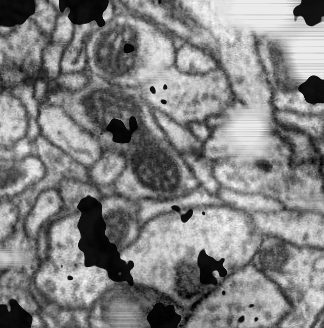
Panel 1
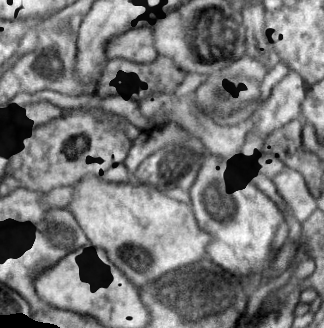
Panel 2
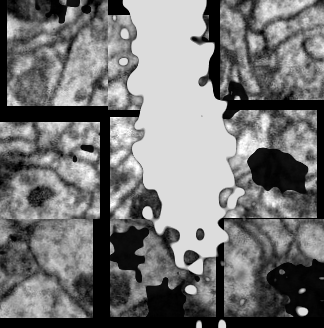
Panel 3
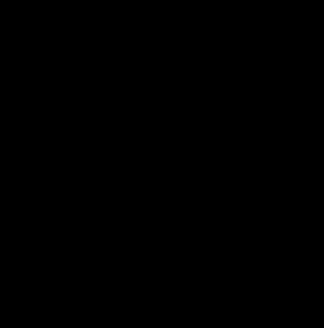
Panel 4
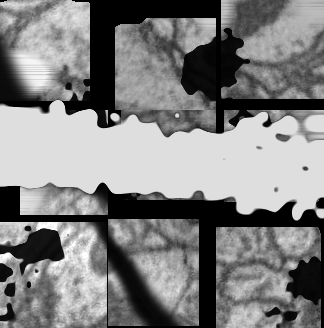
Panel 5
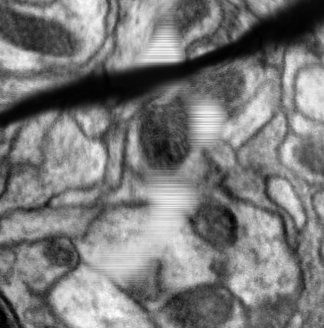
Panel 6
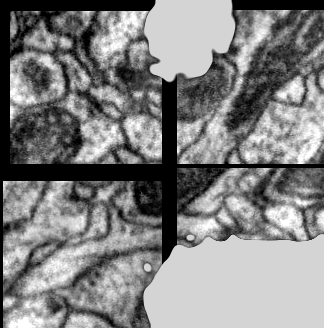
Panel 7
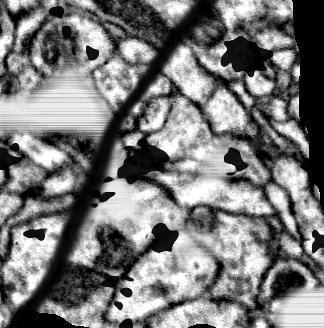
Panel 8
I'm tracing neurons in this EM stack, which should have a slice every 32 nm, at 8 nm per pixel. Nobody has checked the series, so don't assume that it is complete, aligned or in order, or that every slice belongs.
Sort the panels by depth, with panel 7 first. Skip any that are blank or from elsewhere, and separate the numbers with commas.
7, 8, 6, 1, 3, 5, 2

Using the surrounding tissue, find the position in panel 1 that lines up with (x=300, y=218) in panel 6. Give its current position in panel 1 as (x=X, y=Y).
(x=30, y=226)

